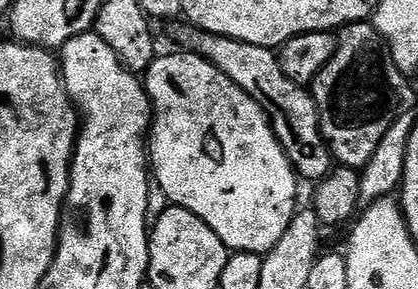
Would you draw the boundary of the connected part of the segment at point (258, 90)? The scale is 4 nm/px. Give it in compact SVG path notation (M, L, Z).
M186 27L179 32L179 40L183 43L180 45L186 51L205 57L209 63L217 66L229 78L233 78L233 82L241 86L241 90L245 90L249 98L253 98L263 107L289 162L304 181L324 180L333 171L333 157L319 125L319 107L304 85L292 82L285 75L285 70L281 70L278 55L265 46L253 46L249 42L218 36L201 28Z

